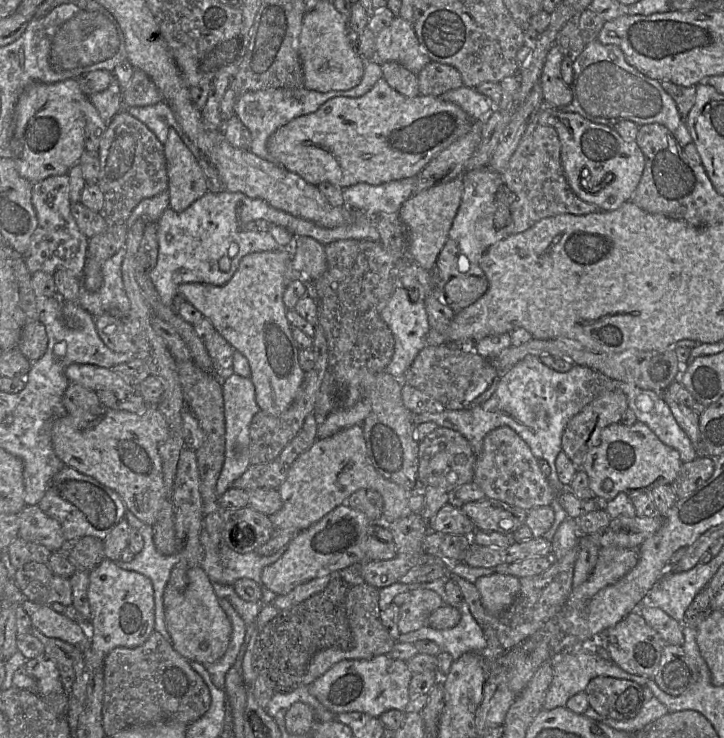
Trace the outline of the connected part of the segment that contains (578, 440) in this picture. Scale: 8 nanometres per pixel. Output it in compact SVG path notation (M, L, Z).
M620 390L600 393L567 423L562 434L562 451L581 468L589 449L598 445L601 431L621 421L628 408L626 395Z

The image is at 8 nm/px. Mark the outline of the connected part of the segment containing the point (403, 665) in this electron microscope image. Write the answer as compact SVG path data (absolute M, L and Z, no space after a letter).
M388 654L367 660L343 660L309 685L308 690L334 714L361 712L379 718L390 710L406 712L411 700L409 684L412 675L407 662Z

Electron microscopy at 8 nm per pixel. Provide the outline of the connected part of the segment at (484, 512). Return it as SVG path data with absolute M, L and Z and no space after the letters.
M489 498L462 503L460 507L477 530L496 531L505 535L513 535L525 524L527 515L524 509Z

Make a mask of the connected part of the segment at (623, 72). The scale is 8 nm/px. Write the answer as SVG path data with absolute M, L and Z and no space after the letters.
M596 39L586 44L572 64L573 79L569 87L573 98L568 106L559 110L578 113L593 123L607 126L614 126L623 120L632 121L639 127L658 123L672 133L681 147L692 142L685 120L680 116L673 98L659 81L645 76L631 66L618 46L604 45Z

